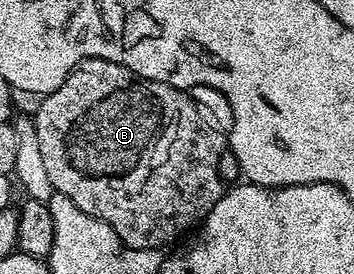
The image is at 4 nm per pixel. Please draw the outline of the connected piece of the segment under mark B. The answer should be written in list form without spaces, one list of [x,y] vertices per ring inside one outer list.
[[[82,60],[70,71],[68,78],[64,78],[64,82],[55,92],[49,92],[47,96],[43,96],[37,101],[38,112],[33,113],[37,137],[40,140],[41,157],[44,160],[44,168],[51,180],[53,191],[59,196],[72,198],[72,202],[76,202],[76,206],[80,206],[80,210],[84,210],[89,216],[100,218],[105,224],[112,226],[114,233],[122,239],[122,243],[127,244],[130,248],[162,250],[165,249],[165,244],[173,245],[175,243],[173,240],[177,236],[185,237],[191,229],[201,225],[206,215],[212,210],[212,206],[216,206],[216,202],[220,202],[220,198],[224,194],[224,181],[218,169],[224,151],[224,136],[222,140],[221,134],[216,129],[209,128],[202,121],[202,116],[198,113],[198,108],[190,96],[193,95],[181,88],[173,88],[164,82],[152,82],[148,78],[140,78],[132,70],[128,70],[116,62]]]

